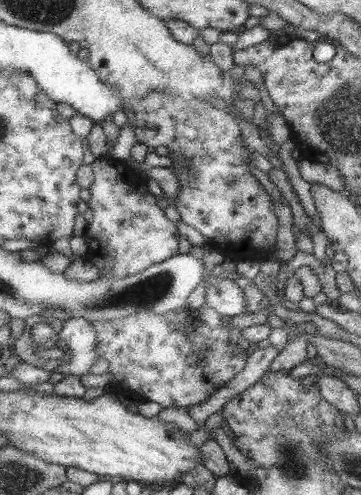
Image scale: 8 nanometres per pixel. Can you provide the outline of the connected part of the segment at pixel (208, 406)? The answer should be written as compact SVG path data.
M269 345L264 349L255 349L246 359L245 366L232 380L227 381L224 386L218 388L218 390L207 400L190 407L188 415L191 420L194 420L198 429L201 429L205 420L209 415L220 412L222 407L235 396L238 396L241 392L250 388L262 378L267 368L272 362L272 359L276 357L278 352Z

